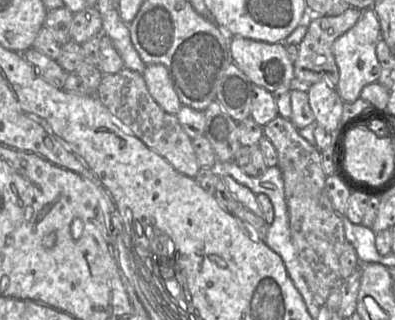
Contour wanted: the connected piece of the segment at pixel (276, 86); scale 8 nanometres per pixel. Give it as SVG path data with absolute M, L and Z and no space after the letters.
M233 36L230 37L229 49L233 62L252 85L273 94L288 92L295 85L294 67L285 43L268 43Z

